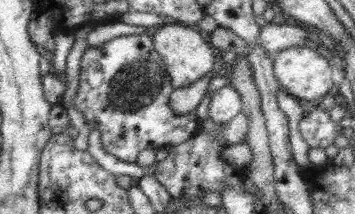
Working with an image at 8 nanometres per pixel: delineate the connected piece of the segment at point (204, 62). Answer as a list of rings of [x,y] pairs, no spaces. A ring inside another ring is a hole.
[[[166,23],[157,27],[157,31],[151,37],[154,50],[163,60],[164,69],[173,89],[186,87],[216,68],[216,53],[210,45],[205,43],[204,34],[196,26],[187,27],[180,23]]]

